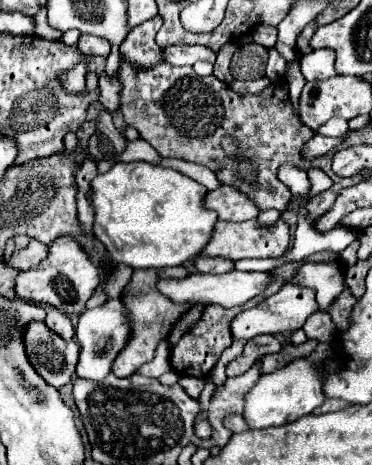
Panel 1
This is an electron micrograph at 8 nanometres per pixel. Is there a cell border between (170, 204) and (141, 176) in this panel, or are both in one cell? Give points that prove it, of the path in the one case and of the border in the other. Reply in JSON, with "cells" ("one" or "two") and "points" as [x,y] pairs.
{"cells":"one","points":[[166,187]]}

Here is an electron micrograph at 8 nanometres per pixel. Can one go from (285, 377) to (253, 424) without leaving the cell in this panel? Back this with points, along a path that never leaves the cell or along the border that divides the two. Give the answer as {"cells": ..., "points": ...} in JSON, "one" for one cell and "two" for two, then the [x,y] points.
{"cells":"one","points":[[267,395]]}

